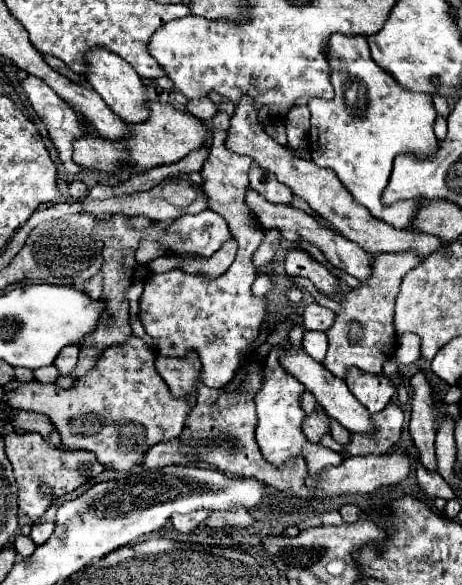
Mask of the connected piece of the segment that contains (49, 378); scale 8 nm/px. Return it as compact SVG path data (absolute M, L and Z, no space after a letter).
M50 365L50 367L44 367L44 369L36 369L34 371L34 377L40 383L54 383L56 377L58 377L58 373L56 373L56 367Z

